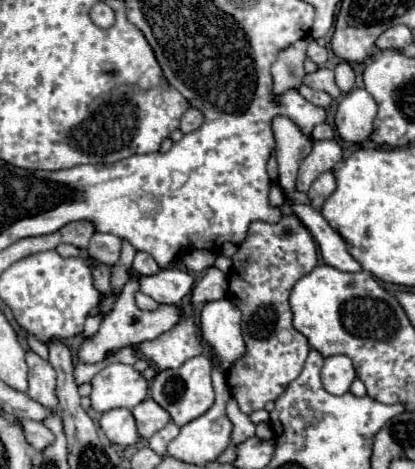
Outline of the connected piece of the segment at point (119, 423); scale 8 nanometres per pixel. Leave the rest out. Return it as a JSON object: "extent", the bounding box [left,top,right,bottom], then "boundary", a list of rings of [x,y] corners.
{"extent":[101,409,139,445],"boundary":[[[111,409],[101,415],[101,431],[117,445],[135,445],[139,441],[139,433],[135,427],[135,417],[129,409]]]}

